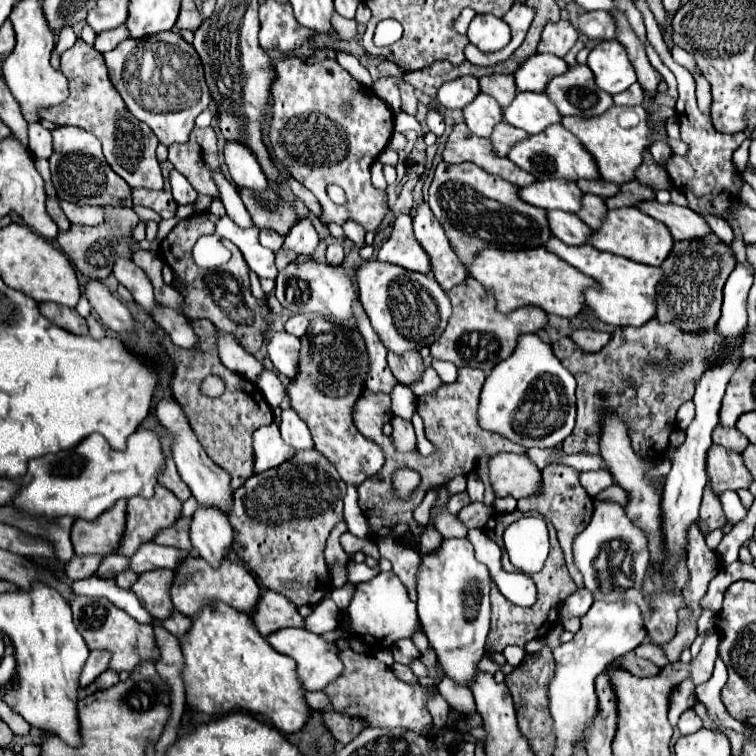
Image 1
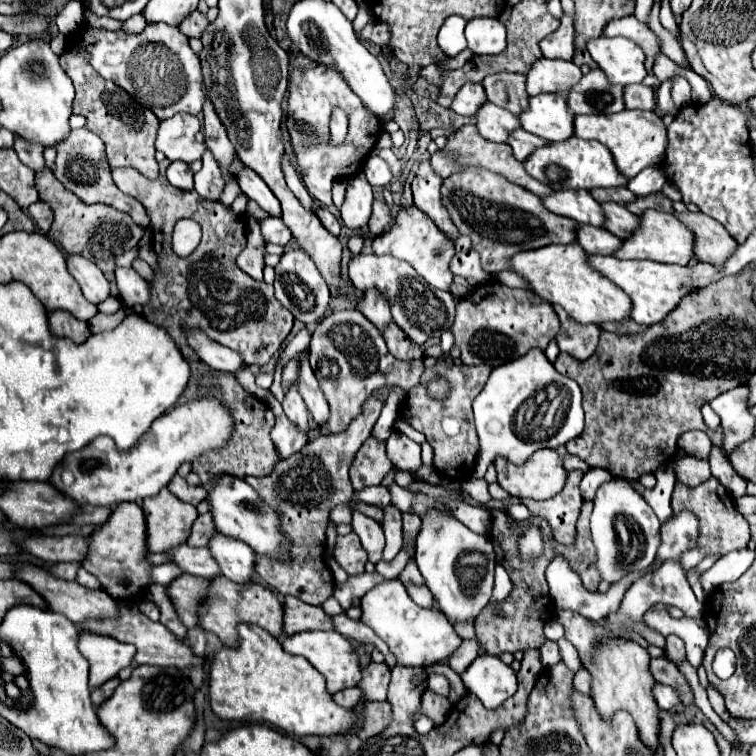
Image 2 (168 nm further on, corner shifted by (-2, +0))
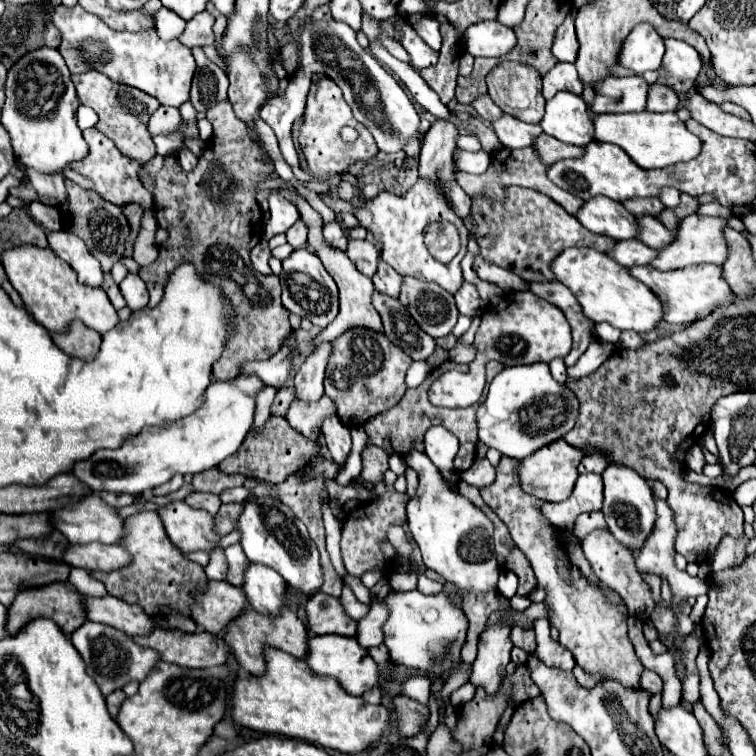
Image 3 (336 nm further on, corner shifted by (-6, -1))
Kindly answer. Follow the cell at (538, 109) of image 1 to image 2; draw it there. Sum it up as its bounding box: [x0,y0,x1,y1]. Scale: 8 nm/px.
[519,93,573,141]

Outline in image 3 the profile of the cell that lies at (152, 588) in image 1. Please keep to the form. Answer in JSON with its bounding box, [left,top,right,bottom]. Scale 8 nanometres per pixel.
[193,582,247,634]

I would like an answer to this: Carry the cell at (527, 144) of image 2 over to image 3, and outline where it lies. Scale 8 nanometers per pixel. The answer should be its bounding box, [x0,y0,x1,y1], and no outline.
[535,136,583,164]

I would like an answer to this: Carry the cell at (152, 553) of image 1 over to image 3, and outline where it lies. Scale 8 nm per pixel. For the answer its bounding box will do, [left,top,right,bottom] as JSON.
[225,544,251,586]

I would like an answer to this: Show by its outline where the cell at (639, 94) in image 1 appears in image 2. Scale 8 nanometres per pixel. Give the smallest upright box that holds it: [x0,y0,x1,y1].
[625,83,655,109]

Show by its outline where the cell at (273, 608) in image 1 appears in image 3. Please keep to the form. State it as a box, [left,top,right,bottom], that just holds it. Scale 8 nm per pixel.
[307,592,357,636]

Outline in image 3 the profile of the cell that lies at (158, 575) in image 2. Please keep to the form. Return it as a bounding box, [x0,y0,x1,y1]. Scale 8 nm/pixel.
[205,548,227,580]

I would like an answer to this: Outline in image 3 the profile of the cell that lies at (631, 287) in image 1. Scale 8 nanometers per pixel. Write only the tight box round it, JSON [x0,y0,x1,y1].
[629,264,735,324]

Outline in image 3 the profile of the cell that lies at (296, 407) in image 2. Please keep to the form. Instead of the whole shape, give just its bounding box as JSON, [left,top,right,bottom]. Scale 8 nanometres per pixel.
[295,342,331,402]

